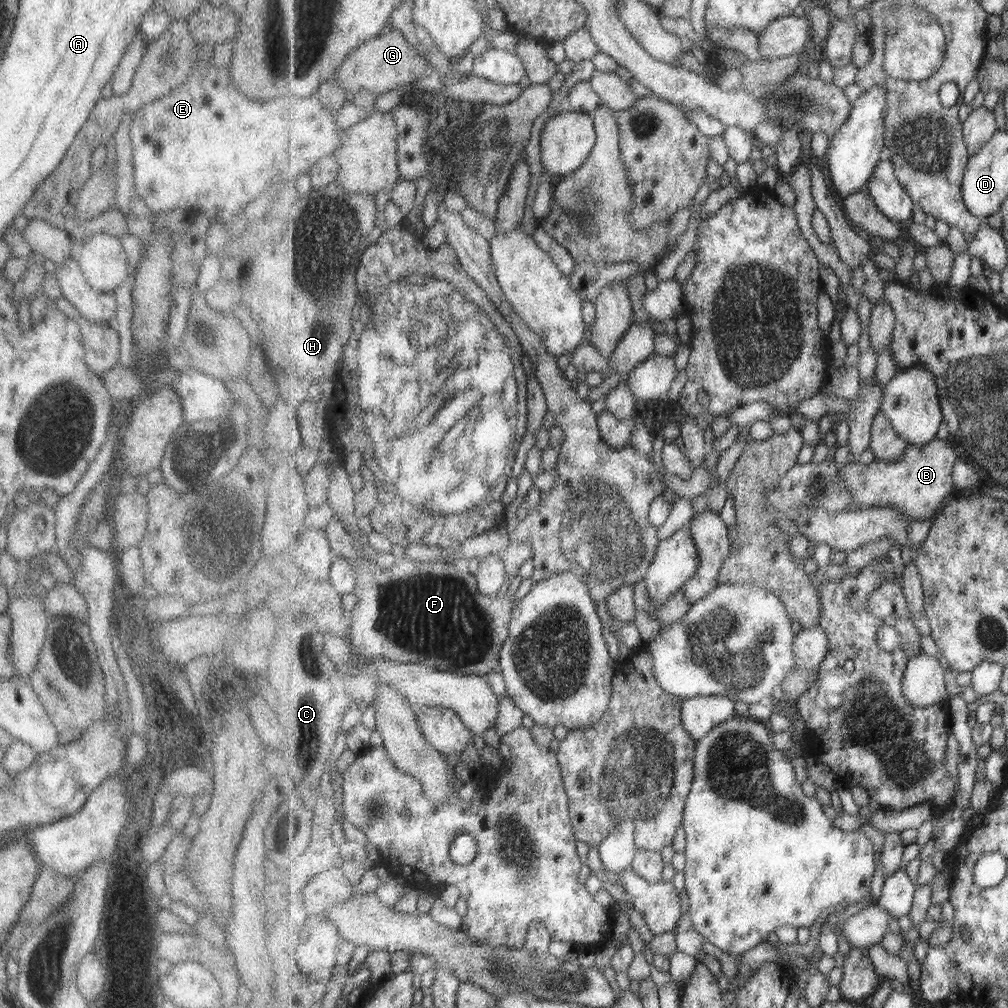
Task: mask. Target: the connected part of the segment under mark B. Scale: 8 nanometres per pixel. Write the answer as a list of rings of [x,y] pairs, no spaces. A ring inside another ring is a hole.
[[[951,438],[936,439],[925,446],[910,445],[897,462],[876,459],[867,465],[850,458],[840,469],[840,475],[852,490],[851,508],[895,507],[912,520],[936,516],[956,490],[954,468],[959,458],[963,458],[963,454],[959,454],[959,450],[950,443]]]

